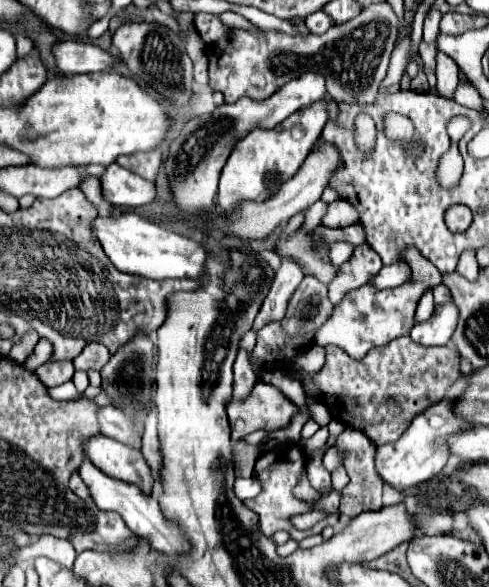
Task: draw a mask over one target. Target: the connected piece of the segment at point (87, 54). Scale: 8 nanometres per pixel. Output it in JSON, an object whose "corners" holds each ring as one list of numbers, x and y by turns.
{"corners":[[60,41,50,49,60,73,94,73,108,71,118,57,86,41]]}

